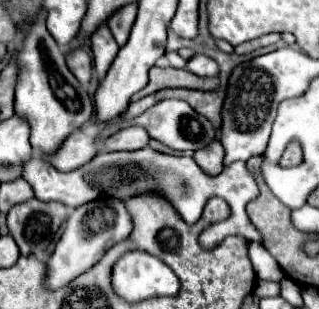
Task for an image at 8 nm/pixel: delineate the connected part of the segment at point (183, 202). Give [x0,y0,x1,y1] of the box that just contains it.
[24,147,264,245]

